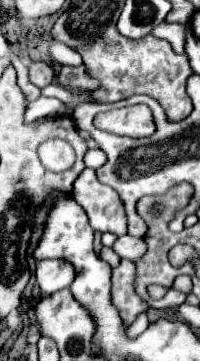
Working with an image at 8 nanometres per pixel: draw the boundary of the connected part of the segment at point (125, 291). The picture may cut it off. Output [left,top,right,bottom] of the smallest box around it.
[111,259,149,325]

